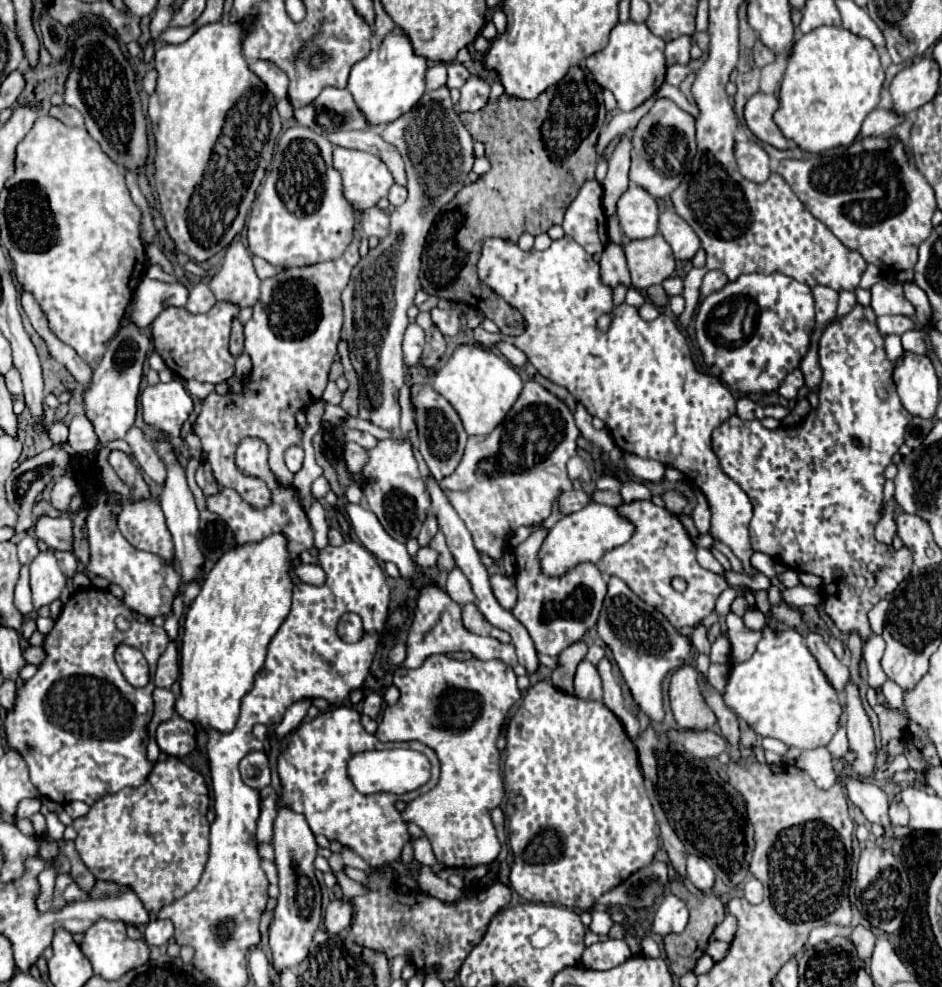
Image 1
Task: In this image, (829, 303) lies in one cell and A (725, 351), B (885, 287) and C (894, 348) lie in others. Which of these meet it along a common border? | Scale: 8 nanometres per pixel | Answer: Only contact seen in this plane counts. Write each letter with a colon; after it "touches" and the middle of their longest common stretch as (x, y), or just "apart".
A: touches (814, 307)
B: apart
C: apart

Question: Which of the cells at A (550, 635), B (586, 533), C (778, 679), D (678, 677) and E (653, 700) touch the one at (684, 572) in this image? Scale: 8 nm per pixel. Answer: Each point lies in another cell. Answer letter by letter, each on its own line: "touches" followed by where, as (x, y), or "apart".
A: touches (600, 570)
B: touches (627, 540)
C: apart
D: apart
E: touches (644, 601)

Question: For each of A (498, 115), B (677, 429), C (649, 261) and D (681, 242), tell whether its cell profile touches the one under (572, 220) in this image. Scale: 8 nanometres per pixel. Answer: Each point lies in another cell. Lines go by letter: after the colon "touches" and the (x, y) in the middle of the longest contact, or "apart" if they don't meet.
A: touches (575, 197)
B: touches (578, 243)
C: apart
D: apart

